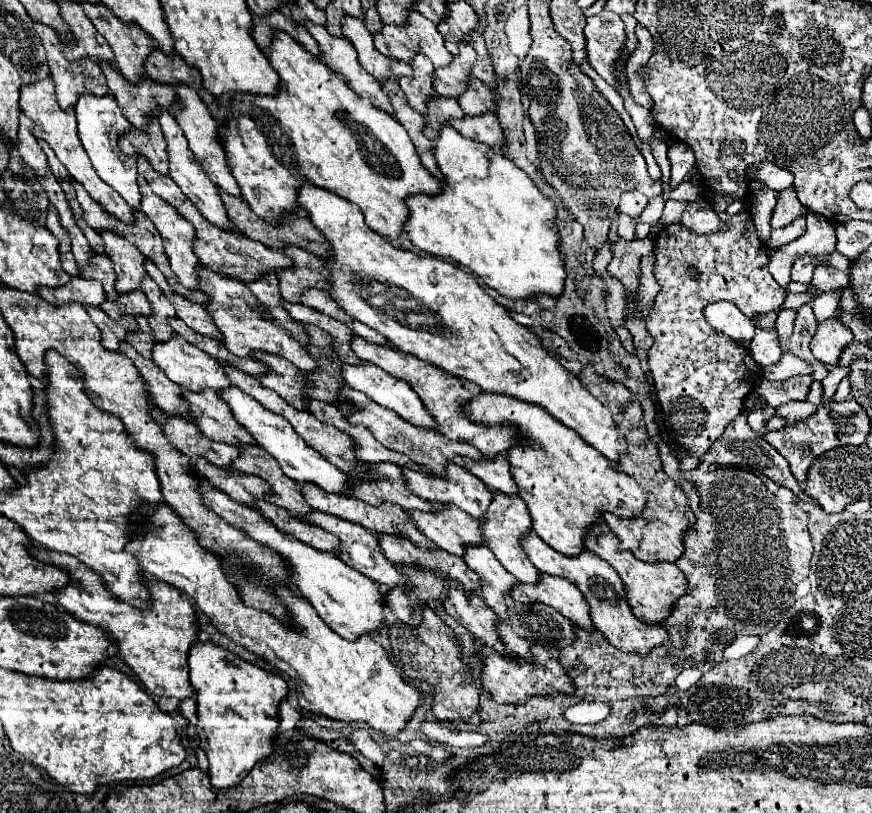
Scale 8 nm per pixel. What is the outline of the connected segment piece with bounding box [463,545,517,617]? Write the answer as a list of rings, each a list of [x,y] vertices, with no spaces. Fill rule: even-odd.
[[[465,545],[463,559],[471,571],[479,575],[479,589],[475,591],[479,597],[485,599],[485,603],[501,617],[505,613],[505,599],[503,595],[515,585],[515,577],[487,551],[483,545]]]

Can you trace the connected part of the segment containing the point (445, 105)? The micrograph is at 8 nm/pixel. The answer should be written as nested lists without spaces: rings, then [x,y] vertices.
[[[433,95],[427,99],[427,115],[425,115],[425,127],[423,135],[431,141],[435,141],[435,135],[439,135],[439,127],[447,123],[451,117],[463,117],[463,111],[457,103],[457,99]]]

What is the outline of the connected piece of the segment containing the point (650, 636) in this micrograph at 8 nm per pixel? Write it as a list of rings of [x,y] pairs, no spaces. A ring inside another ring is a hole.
[[[533,531],[523,535],[523,551],[527,553],[529,561],[541,571],[541,573],[549,573],[549,575],[559,575],[567,581],[571,581],[587,599],[589,607],[591,607],[591,621],[593,625],[603,631],[607,635],[607,639],[621,651],[637,651],[637,653],[647,653],[651,647],[663,643],[667,639],[667,633],[663,631],[661,625],[653,625],[653,623],[643,623],[641,619],[637,619],[631,613],[631,607],[627,607],[625,595],[623,595],[623,581],[617,577],[617,573],[595,553],[583,549],[579,555],[569,557],[563,555],[551,547],[547,547],[547,543],[543,543]]]

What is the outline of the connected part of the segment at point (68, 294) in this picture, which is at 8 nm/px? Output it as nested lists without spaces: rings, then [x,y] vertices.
[[[73,275],[69,283],[59,285],[59,287],[45,287],[41,285],[37,289],[37,295],[47,299],[49,303],[69,303],[77,301],[81,305],[101,305],[105,301],[105,291],[99,281],[93,279],[83,279],[79,275]]]

